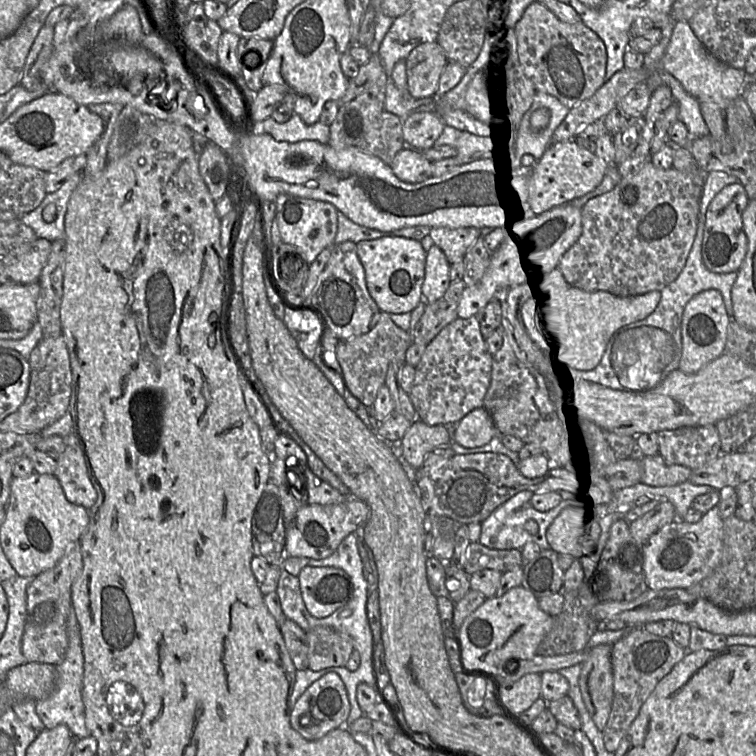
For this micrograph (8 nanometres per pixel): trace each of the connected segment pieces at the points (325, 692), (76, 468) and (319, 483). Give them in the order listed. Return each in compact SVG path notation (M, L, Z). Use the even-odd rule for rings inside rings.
M331 672L313 682L300 696L290 711L290 724L304 738L313 741L344 727L349 714L350 703L345 685L338 674Z
M74 433L64 438L66 448L56 460L54 475L67 500L88 510L95 504L97 493L88 476L81 442Z
M308 465L302 471L302 475L297 475L297 479L301 482L301 489L298 489L298 492L307 493L307 504L332 505L346 500L346 496L315 476Z

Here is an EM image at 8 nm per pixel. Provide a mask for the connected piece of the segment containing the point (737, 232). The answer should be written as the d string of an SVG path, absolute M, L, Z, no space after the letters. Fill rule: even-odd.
M740 183L725 186L710 202L705 214L705 227L701 244L701 256L705 267L714 273L737 272L748 249L743 229L742 214L750 199Z

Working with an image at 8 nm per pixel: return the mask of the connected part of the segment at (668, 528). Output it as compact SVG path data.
M718 506L697 523L674 521L663 526L643 544L644 574L651 590L687 589L708 577L719 565L724 544L724 520Z

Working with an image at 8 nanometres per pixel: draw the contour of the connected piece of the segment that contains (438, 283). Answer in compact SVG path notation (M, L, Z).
M433 245L426 251L423 301L433 303L444 295L451 282L449 269L450 263L438 246Z

